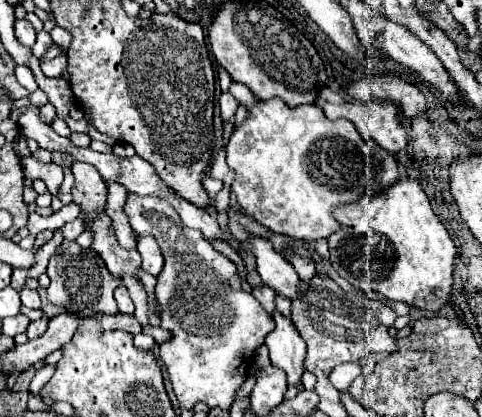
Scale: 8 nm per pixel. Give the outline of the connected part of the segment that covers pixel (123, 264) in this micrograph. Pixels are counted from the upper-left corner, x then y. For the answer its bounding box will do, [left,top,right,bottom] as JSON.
[83,212,141,280]

